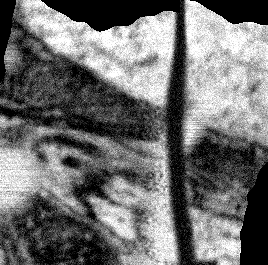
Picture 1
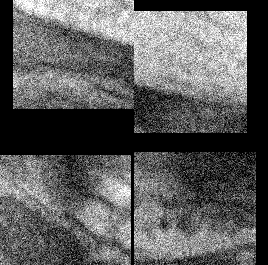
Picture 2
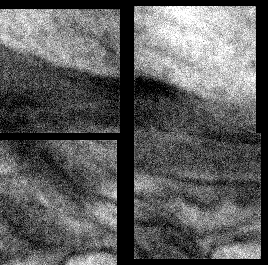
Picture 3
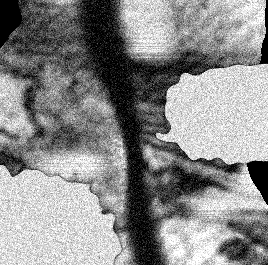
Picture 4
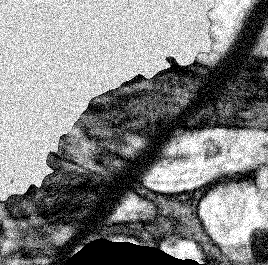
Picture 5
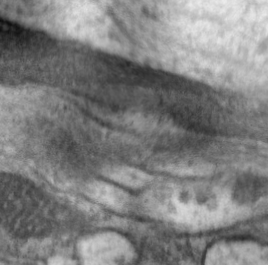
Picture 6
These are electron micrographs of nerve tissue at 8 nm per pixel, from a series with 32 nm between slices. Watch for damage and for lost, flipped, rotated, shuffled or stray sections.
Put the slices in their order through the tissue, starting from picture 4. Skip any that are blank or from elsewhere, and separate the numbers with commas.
4, 3, 6, 2, 1, 5

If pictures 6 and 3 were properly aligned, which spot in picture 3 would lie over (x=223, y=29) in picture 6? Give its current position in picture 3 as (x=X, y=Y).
(x=215, y=47)

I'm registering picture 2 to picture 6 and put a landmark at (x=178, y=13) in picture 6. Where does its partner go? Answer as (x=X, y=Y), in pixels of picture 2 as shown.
(x=161, y=31)

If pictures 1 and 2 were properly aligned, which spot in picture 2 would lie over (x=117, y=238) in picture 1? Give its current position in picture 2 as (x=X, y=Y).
(x=88, y=234)

